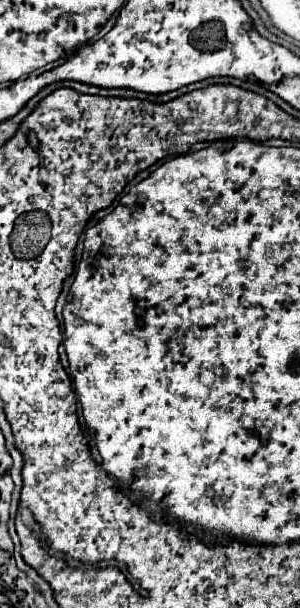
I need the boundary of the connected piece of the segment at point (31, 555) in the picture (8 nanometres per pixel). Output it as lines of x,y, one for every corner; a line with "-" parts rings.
16,517
16,531
20,537
21,555
28,565
34,569
38,569
38,573
42,575
42,547
38,545
38,539
32,535
30,529
26,529
20,521
20,517

